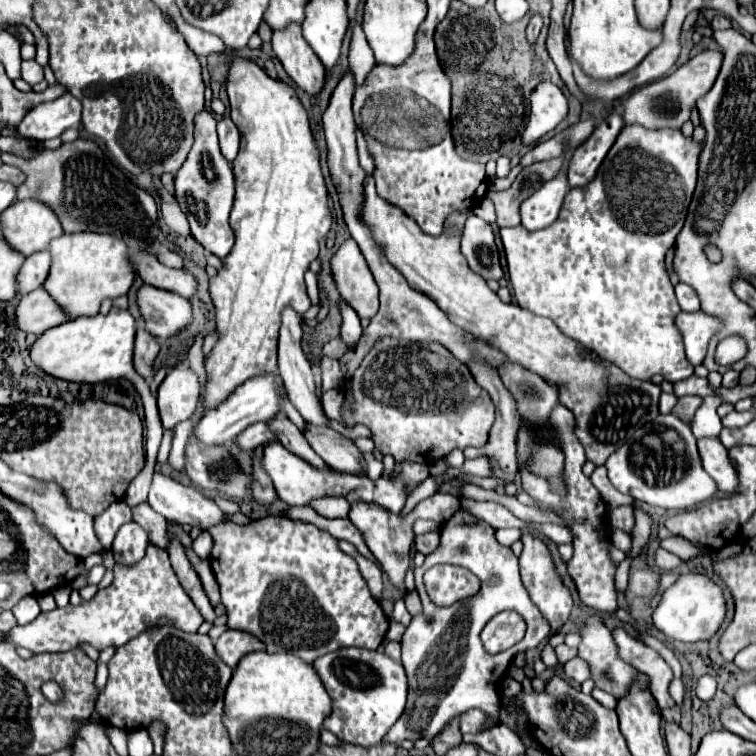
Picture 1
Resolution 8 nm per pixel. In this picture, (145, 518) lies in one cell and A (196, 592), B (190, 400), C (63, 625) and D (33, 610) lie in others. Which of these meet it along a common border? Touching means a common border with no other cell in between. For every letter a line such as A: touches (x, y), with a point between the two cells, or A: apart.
A: touches (168, 543)
B: apart
C: touches (159, 547)
D: apart

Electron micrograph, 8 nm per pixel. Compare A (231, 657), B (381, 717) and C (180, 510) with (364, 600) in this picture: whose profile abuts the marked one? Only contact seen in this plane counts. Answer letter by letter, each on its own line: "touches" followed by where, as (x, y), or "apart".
A: touches (251, 635)
B: touches (342, 647)
C: touches (216, 524)

